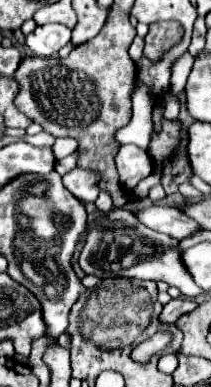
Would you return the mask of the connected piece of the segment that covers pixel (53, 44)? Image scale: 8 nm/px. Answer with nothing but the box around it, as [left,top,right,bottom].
[25,23,71,57]

